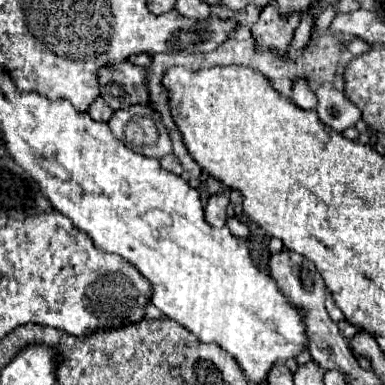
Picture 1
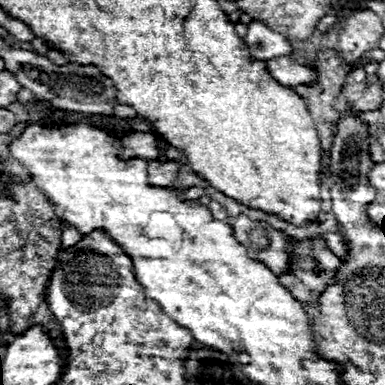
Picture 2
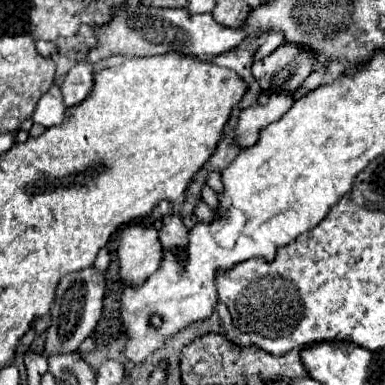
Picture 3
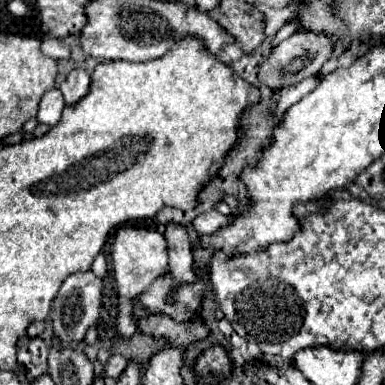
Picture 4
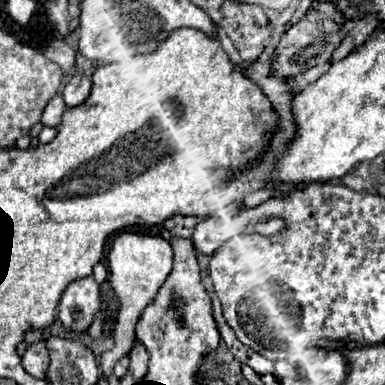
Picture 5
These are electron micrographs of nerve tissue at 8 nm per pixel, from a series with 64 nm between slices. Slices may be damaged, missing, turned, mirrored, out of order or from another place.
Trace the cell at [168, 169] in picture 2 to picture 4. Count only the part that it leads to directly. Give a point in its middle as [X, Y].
[181, 262]

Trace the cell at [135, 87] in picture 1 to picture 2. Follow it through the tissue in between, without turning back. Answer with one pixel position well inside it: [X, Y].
[311, 262]

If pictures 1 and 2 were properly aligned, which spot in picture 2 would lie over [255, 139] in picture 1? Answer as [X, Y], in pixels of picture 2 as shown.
[241, 125]

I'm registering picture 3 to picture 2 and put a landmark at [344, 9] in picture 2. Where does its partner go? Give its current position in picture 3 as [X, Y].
[22, 27]

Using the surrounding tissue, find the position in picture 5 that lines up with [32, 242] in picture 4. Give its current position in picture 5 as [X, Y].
[34, 246]

